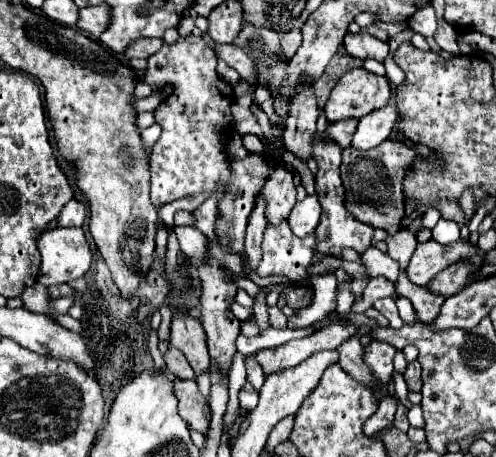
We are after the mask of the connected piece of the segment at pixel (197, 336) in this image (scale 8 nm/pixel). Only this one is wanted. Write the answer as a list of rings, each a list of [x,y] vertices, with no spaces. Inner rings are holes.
[[[180,312],[172,320],[172,334],[170,344],[174,344],[190,362],[196,378],[204,374],[210,368],[210,356],[206,346],[206,336],[202,330],[202,324],[188,314]]]

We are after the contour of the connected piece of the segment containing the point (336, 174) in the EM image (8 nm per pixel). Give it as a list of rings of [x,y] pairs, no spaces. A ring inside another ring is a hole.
[[[322,112],[318,118],[318,134],[316,134],[316,148],[314,148],[314,160],[318,162],[316,194],[318,194],[318,202],[322,206],[322,216],[314,230],[314,236],[316,236],[314,264],[320,262],[324,256],[342,258],[342,248],[352,248],[358,254],[364,254],[364,250],[368,250],[372,246],[372,234],[374,234],[374,230],[368,224],[362,224],[344,208],[344,186],[340,180],[340,170],[338,170],[340,158],[342,158],[342,148],[336,148],[336,144],[324,144],[324,140],[320,140],[320,132],[324,132],[324,128],[328,128],[328,120],[324,120],[324,112]]]

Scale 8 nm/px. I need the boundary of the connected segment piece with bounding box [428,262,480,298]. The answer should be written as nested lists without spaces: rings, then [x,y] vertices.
[[[456,262],[456,264],[444,268],[442,272],[438,272],[428,288],[434,294],[448,298],[448,296],[466,288],[466,282],[472,278],[472,272],[476,272],[476,268],[480,268],[480,264],[472,266],[472,264],[466,264],[466,262]]]

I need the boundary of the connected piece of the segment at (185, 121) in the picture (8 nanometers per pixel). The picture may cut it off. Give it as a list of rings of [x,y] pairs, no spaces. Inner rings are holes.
[[[194,34],[188,36],[188,38],[180,38],[176,44],[164,44],[164,46],[160,48],[160,52],[156,52],[154,56],[148,58],[148,68],[146,68],[144,76],[142,76],[142,82],[150,84],[156,92],[162,90],[166,84],[172,84],[172,86],[174,86],[174,92],[156,108],[156,122],[162,126],[162,136],[160,136],[160,140],[154,144],[152,156],[150,156],[150,172],[152,172],[150,200],[152,200],[152,204],[158,208],[158,206],[162,206],[162,204],[168,204],[168,202],[172,202],[172,200],[178,200],[178,198],[182,198],[182,196],[186,196],[186,194],[196,194],[196,192],[216,194],[216,198],[220,200],[220,196],[224,196],[224,180],[228,180],[228,164],[230,164],[230,162],[228,162],[228,154],[226,154],[226,142],[228,142],[228,124],[232,122],[232,114],[230,114],[232,92],[224,92],[224,90],[222,90],[222,82],[220,82],[220,78],[218,78],[218,74],[216,74],[216,54],[214,54],[214,50],[202,40],[202,36],[194,36]]]

